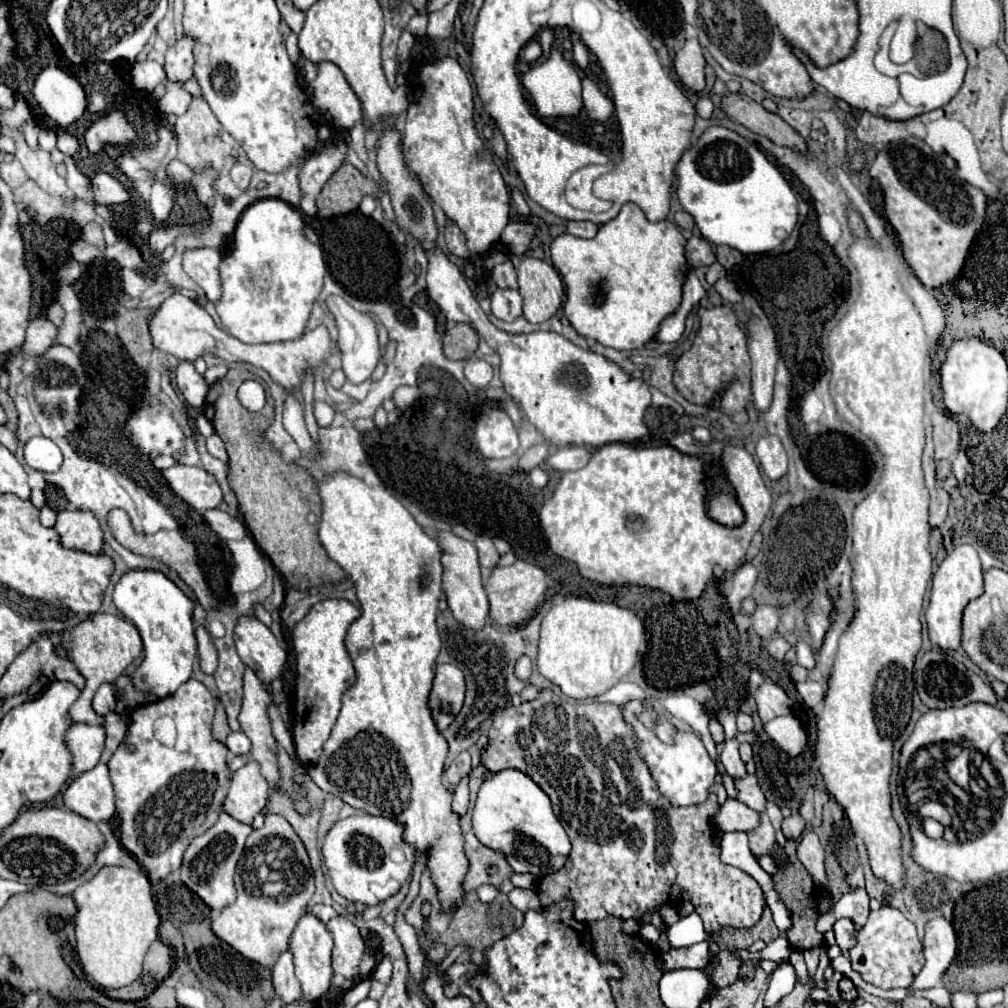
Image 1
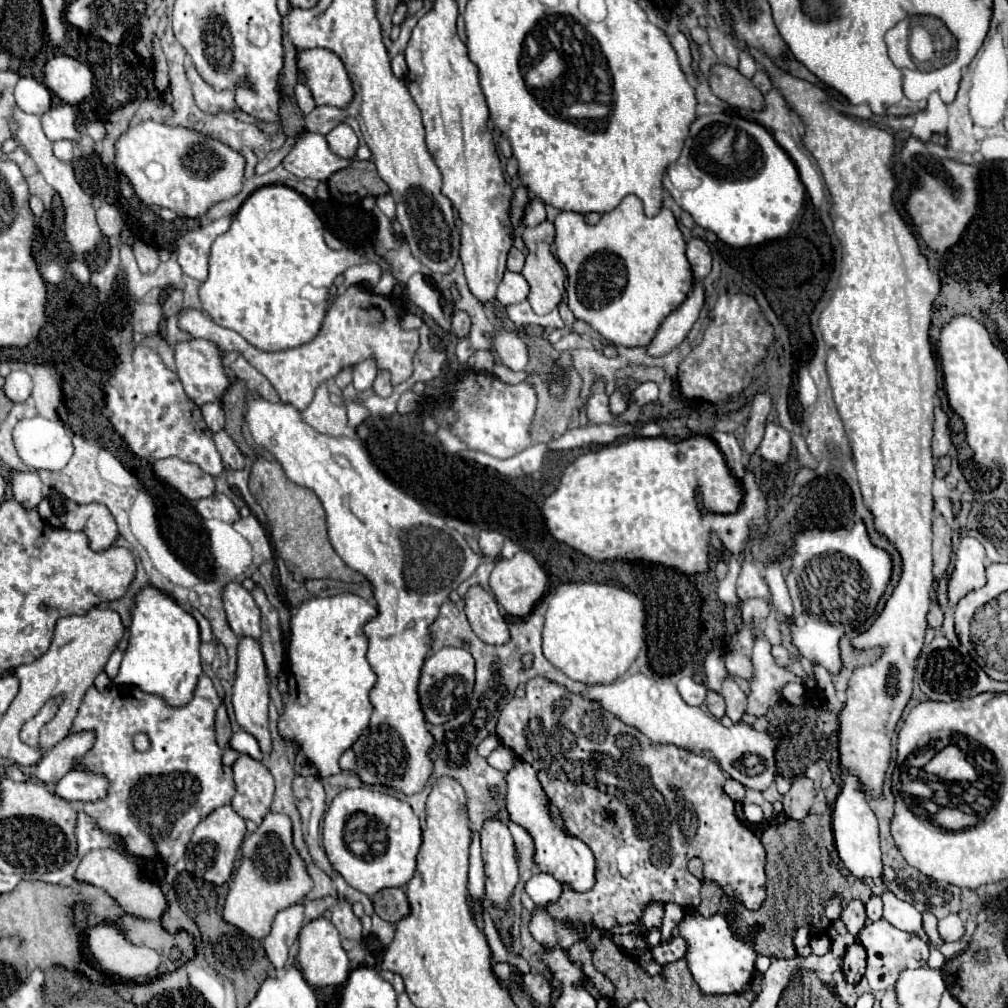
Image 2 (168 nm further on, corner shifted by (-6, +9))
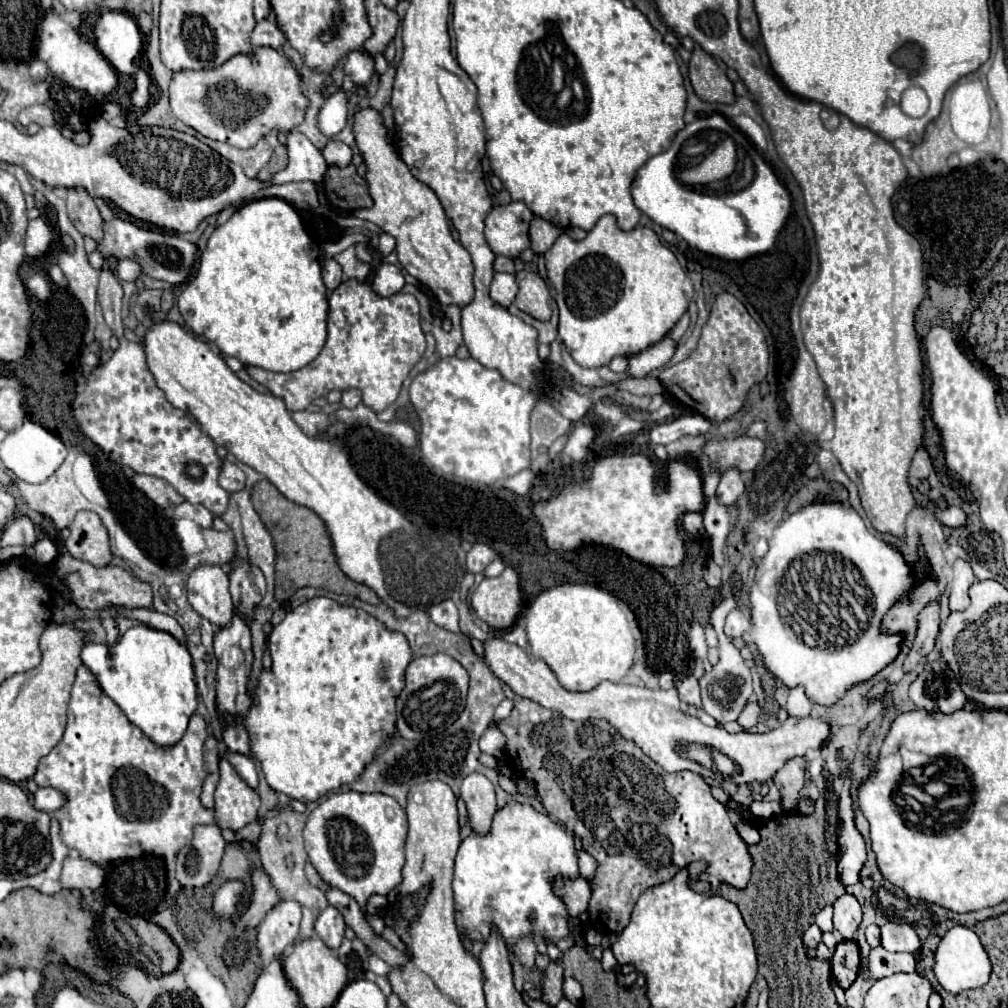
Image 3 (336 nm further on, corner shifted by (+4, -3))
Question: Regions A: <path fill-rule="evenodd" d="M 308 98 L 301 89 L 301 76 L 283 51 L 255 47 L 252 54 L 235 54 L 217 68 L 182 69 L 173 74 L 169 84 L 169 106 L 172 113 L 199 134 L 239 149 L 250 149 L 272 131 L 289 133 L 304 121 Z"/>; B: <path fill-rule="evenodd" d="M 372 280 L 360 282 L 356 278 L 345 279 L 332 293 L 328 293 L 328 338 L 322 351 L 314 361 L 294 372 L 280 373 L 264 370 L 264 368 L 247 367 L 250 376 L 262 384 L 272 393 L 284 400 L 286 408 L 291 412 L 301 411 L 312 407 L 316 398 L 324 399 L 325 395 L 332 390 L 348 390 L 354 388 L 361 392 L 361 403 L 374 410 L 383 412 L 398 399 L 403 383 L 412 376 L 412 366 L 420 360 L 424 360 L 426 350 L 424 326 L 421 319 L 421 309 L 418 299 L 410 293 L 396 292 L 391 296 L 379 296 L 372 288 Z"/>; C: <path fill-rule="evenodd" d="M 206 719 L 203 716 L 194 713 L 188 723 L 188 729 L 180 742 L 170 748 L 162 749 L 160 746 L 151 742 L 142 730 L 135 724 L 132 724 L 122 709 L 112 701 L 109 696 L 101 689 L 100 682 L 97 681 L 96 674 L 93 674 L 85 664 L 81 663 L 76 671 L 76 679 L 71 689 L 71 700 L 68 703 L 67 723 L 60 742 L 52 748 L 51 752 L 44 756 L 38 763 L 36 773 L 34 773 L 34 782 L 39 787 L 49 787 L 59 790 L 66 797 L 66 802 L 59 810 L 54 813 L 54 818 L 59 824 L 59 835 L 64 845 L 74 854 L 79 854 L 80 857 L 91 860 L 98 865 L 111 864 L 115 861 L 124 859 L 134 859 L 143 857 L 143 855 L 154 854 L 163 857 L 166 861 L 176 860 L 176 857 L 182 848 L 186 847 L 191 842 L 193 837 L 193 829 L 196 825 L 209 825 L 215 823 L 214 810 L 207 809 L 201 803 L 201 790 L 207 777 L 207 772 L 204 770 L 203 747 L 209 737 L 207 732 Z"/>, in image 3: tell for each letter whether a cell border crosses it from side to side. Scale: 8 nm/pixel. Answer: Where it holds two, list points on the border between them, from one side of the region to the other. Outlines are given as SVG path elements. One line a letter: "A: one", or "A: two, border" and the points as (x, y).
A: one
B: one
C: one

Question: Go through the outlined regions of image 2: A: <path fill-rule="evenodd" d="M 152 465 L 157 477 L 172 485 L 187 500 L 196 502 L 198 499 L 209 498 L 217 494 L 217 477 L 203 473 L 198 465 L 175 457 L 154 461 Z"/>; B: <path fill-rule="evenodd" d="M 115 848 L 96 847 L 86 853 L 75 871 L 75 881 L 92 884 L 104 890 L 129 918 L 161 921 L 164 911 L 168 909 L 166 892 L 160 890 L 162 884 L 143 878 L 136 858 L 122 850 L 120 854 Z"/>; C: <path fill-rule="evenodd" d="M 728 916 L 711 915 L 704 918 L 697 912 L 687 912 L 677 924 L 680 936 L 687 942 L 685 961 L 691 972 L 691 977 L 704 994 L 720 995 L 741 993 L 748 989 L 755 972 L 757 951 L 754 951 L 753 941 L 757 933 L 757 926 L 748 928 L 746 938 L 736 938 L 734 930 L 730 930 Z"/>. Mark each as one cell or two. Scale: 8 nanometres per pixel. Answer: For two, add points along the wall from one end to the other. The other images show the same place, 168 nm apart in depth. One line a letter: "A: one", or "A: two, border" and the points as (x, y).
A: one
B: one
C: one

